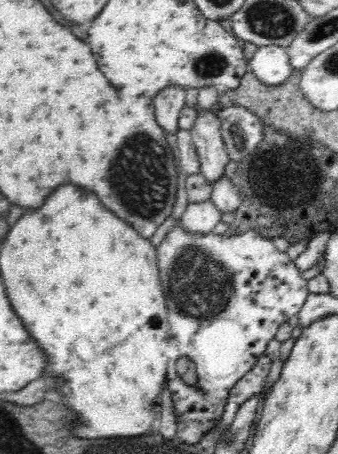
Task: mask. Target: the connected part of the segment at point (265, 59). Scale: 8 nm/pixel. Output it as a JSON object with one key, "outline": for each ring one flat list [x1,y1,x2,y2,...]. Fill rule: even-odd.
{"outline":[[282,45,259,46,249,61,249,66,263,82,270,85,279,85,297,74,287,46]]}

